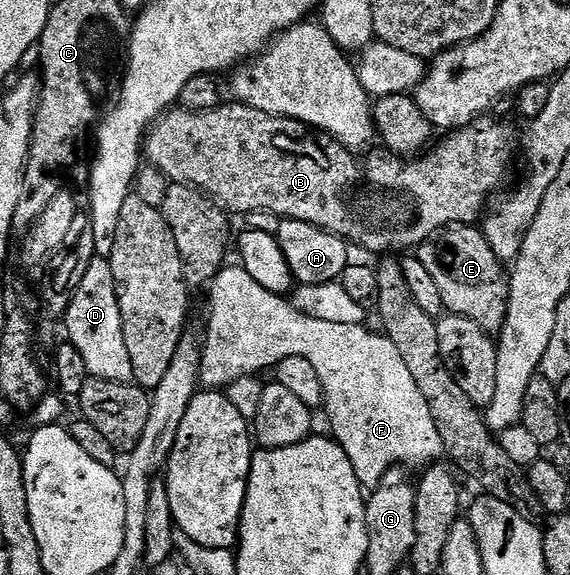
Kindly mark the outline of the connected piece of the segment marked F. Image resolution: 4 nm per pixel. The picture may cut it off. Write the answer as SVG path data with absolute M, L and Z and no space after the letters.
M225 265L221 267L220 272L210 284L210 292L212 291L212 301L208 307L208 328L204 331L204 339L202 335L202 346L200 348L200 382L208 389L224 389L229 383L241 377L256 377L269 367L275 368L277 362L286 357L293 355L294 357L306 357L311 364L314 365L316 372L321 378L324 386L323 406L328 409L328 423L332 426L330 430L331 438L335 439L338 445L342 445L342 449L346 449L346 457L350 457L350 465L354 465L354 473L358 477L361 487L371 489L384 480L384 474L392 467L407 465L409 468L420 467L427 468L429 465L437 462L445 454L442 443L442 437L439 436L438 428L434 425L434 419L430 415L430 408L426 403L426 398L422 397L422 392L418 389L414 379L410 375L408 368L398 349L394 347L393 341L379 330L367 331L364 325L337 325L334 321L318 321L318 317L310 317L306 313L302 313L285 296L270 293L270 289L262 289L262 285L258 285L258 281L254 281L254 277L250 277L250 273L246 273L243 265Z

